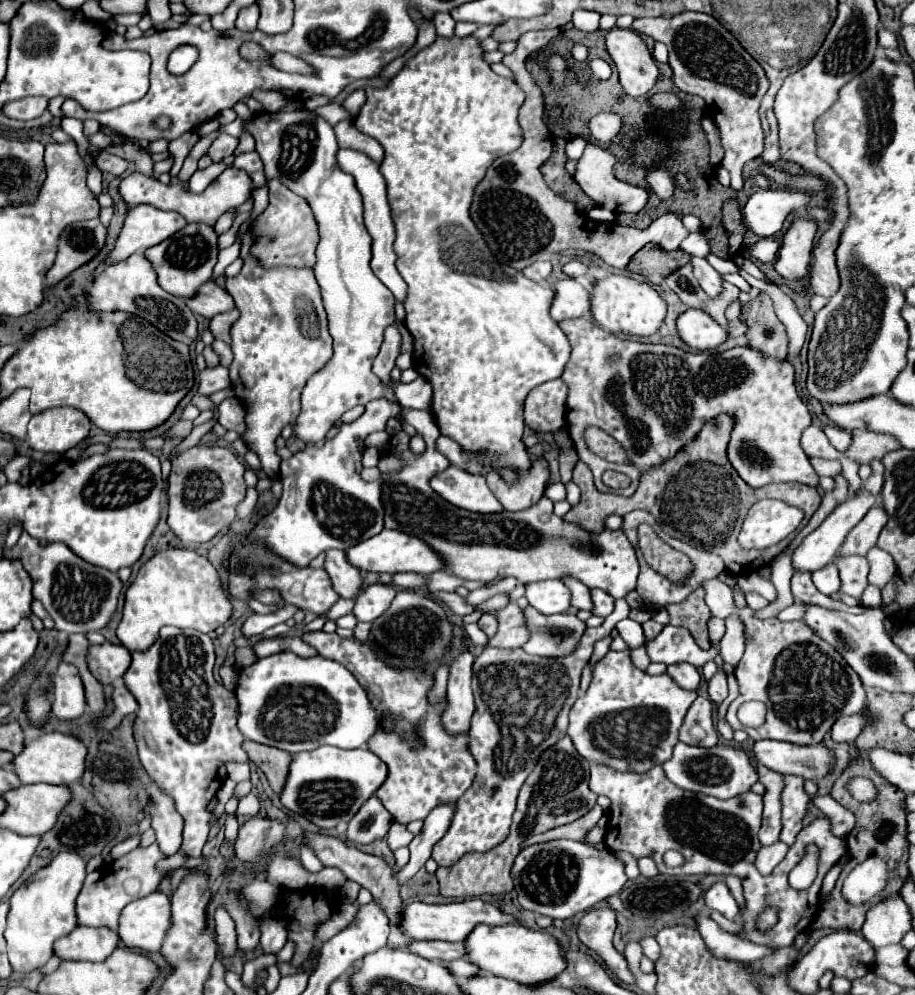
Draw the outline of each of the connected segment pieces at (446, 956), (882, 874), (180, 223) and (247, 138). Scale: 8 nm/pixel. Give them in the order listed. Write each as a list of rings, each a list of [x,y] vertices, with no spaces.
[[[411,941],[407,951],[421,955],[425,959],[439,959],[439,961],[451,961],[451,959],[465,957],[463,943],[447,943],[447,941]]]
[[[871,855],[863,863],[859,863],[843,883],[843,897],[851,905],[863,905],[875,895],[879,895],[889,881],[887,859],[881,855]]]
[[[135,205],[127,211],[123,229],[117,237],[113,251],[105,257],[103,265],[125,261],[135,251],[145,251],[187,225],[185,217],[175,211],[163,211],[153,205]]]
[[[249,132],[243,133],[239,139],[239,144],[235,150],[235,155],[251,152],[255,150],[255,140]]]

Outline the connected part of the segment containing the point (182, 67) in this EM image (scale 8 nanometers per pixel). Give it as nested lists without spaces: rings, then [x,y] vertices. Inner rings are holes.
[[[181,45],[169,55],[169,65],[167,69],[175,75],[187,72],[198,58],[199,52],[192,45]]]

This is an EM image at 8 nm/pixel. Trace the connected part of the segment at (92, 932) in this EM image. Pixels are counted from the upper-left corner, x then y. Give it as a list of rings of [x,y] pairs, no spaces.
[[[77,925],[55,945],[55,955],[63,961],[103,961],[119,945],[119,935],[107,927]]]

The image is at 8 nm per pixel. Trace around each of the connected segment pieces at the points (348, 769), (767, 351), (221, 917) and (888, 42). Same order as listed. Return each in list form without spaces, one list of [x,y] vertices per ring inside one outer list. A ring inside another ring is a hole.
[[[319,747],[315,751],[297,753],[291,761],[289,775],[283,791],[279,793],[283,807],[295,809],[319,829],[333,829],[347,823],[359,807],[379,789],[387,777],[387,765],[369,749],[359,747],[353,751],[337,747]]]
[[[759,293],[757,299],[741,307],[741,317],[747,325],[749,347],[763,353],[765,357],[783,361],[787,357],[787,333],[785,325],[775,315],[773,301],[767,293]]]
[[[217,907],[215,911],[215,925],[217,925],[217,943],[219,943],[219,951],[223,951],[225,955],[231,955],[233,951],[237,951],[237,937],[233,933],[233,919],[229,917],[229,913],[225,913],[225,907]]]
[[[879,29],[878,44],[883,47],[897,47],[897,34],[889,29]]]

